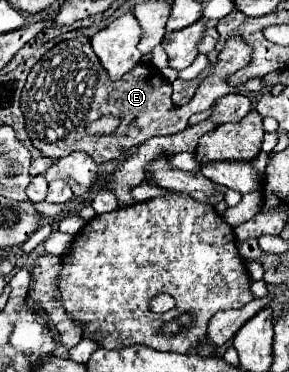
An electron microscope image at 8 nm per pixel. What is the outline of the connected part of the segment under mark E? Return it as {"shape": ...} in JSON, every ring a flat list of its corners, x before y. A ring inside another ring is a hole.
{"shape":[[80,36,74,40,64,40,48,50,30,70,26,86,22,90,20,108,24,112,26,132,34,148,38,148,48,158,62,158,70,152,86,152,96,164,104,164,108,160,122,158,130,148,140,146,144,140,152,136,168,136,182,132,192,114,206,112,220,96,230,92,240,92,234,86,228,86,226,78,244,68,252,60,252,48,240,40,240,36,232,36,226,40,224,48,218,52,218,62,212,72,202,80,191,101,176,108,170,100,172,86,162,78,158,68,152,64,140,62,132,68,122,80,112,82,106,76,98,56,90,48,90,40],[102,116,118,116,122,122,114,134,108,136,90,136,86,134,86,124,98,120]]}

